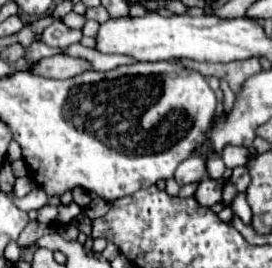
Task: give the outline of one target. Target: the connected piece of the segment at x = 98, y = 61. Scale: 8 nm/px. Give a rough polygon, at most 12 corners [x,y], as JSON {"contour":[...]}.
{"contour":[[72,44],[58,54],[84,58],[94,70],[106,72],[132,64],[128,56],[110,56],[82,44]]}

